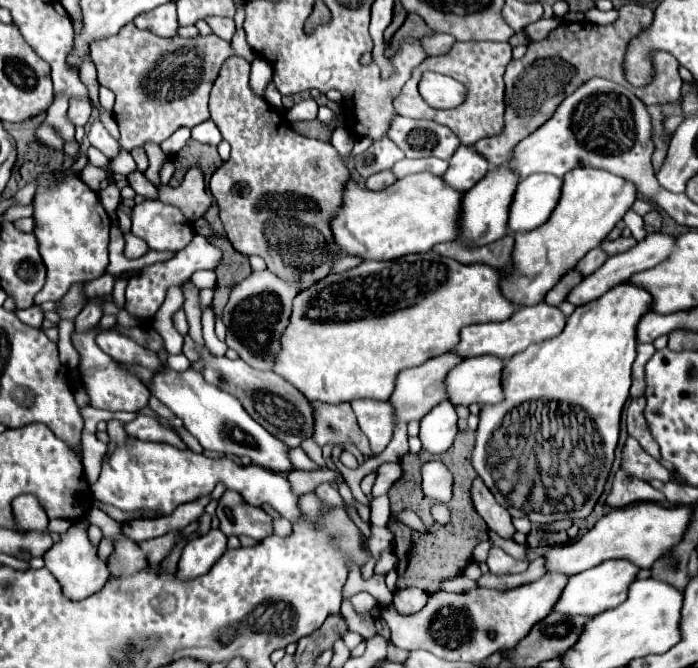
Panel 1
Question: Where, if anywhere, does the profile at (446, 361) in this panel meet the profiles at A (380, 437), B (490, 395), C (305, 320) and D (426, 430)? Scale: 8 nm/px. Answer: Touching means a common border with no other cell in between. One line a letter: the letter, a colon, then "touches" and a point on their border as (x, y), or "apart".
A: touches (392, 429)
B: touches (444, 378)
C: touches (414, 366)
D: touches (431, 409)

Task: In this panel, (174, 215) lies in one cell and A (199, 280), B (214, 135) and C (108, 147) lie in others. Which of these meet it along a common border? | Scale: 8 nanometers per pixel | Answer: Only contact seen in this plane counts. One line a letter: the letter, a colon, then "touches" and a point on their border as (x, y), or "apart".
A: apart
B: apart
C: apart

